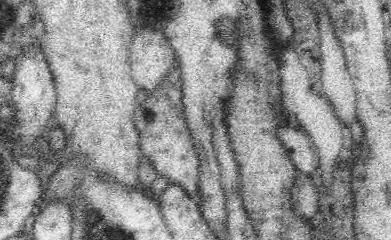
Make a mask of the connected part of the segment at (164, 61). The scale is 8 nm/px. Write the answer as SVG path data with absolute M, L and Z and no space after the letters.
M138 28L134 33L132 46L129 49L129 62L131 65L132 79L138 89L143 89L146 95L150 95L164 81L169 71L176 67L174 50L160 30L150 28Z

